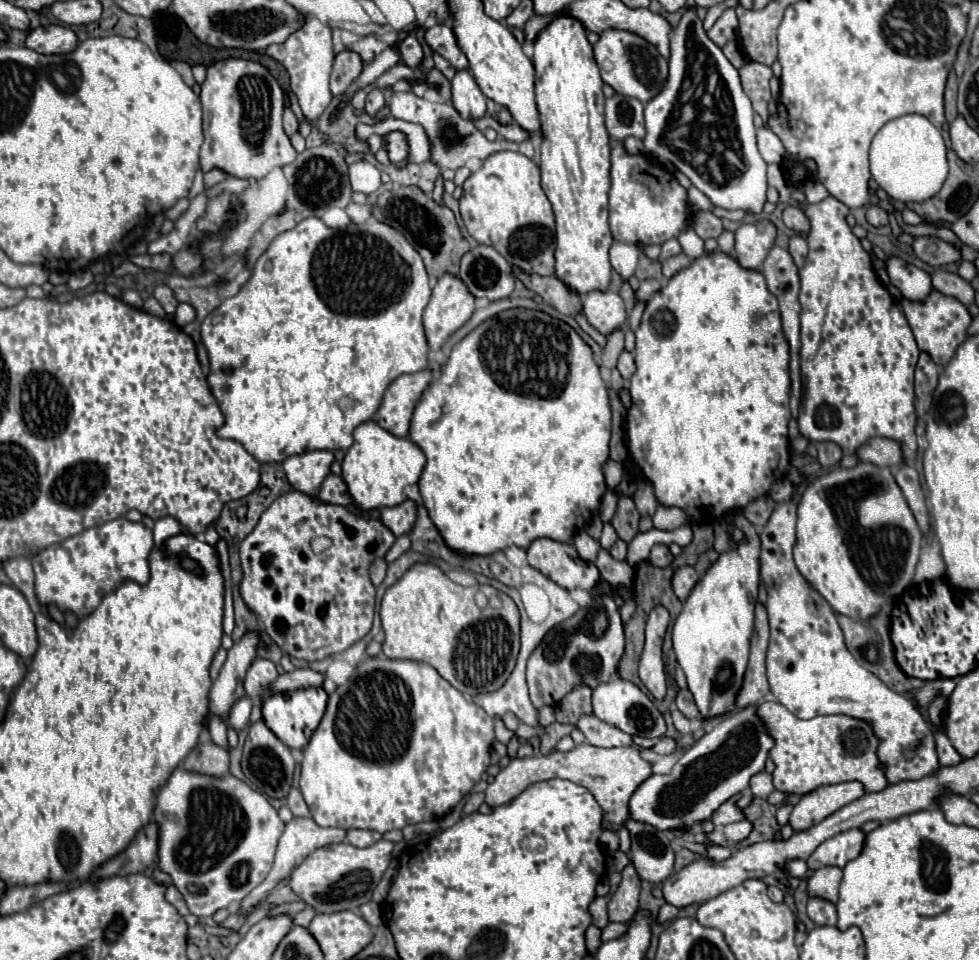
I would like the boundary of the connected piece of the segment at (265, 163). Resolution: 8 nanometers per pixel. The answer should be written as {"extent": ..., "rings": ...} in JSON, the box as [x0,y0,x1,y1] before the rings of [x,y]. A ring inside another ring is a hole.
{"extent":[200,58,298,180],"rings":[[[226,58],[218,60],[208,66],[206,82],[200,90],[202,110],[204,110],[204,146],[200,150],[200,168],[202,172],[210,172],[214,168],[232,174],[242,180],[260,180],[272,168],[282,168],[296,160],[298,152],[290,144],[288,134],[282,126],[282,112],[284,112],[284,90],[270,74],[266,66],[254,60],[244,58]]]}

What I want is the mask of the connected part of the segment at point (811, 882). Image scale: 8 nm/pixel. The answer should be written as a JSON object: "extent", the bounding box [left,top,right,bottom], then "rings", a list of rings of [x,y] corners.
{"extent":[807,866,842,904],"rings":[[[824,866],[814,871],[807,879],[808,896],[820,896],[822,900],[836,904],[840,880],[842,880],[842,870],[838,866]]]}

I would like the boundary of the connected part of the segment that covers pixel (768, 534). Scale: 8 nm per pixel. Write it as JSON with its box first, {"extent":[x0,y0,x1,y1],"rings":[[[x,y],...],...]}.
{"extent":[760,454,940,784],"rings":[[[802,454],[792,458],[792,464],[800,468],[808,480],[798,488],[794,498],[790,502],[778,504],[774,514],[770,516],[768,524],[760,532],[760,542],[762,542],[762,552],[760,552],[760,574],[762,582],[768,588],[768,618],[770,618],[770,646],[768,646],[768,658],[766,658],[766,668],[768,668],[768,682],[770,682],[770,692],[774,698],[784,704],[794,716],[798,718],[816,718],[816,716],[830,716],[830,714],[846,714],[858,720],[866,720],[872,726],[874,736],[880,740],[878,744],[878,760],[884,764],[884,774],[890,784],[898,784],[904,780],[920,780],[924,776],[930,776],[940,768],[938,754],[936,754],[936,744],[934,744],[934,734],[930,724],[924,720],[920,710],[914,706],[912,700],[904,698],[902,694],[896,694],[890,690],[878,676],[874,676],[870,670],[862,668],[856,658],[850,654],[850,650],[844,644],[842,630],[836,620],[836,612],[828,606],[828,602],[810,588],[810,584],[802,578],[798,572],[794,558],[792,558],[792,548],[796,544],[796,500],[800,492],[806,488],[806,484],[818,476],[820,464],[812,460],[810,456]]]}

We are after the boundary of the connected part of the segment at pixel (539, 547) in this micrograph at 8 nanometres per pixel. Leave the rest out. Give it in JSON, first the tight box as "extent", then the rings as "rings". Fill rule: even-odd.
{"extent":[526,538,600,590],"rings":[[[540,538],[530,544],[526,554],[532,568],[540,570],[566,590],[592,590],[600,580],[598,568],[592,562],[582,560],[570,544]]]}

